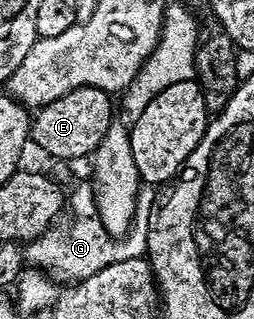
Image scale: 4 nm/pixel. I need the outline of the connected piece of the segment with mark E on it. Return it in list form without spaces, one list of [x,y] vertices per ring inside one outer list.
[[[77,87],[64,93],[64,97],[56,97],[56,101],[37,108],[29,134],[33,146],[35,143],[40,150],[47,151],[54,161],[73,161],[76,157],[93,156],[100,141],[104,141],[104,133],[108,133],[116,119],[116,107],[110,104],[110,99],[104,89]]]

